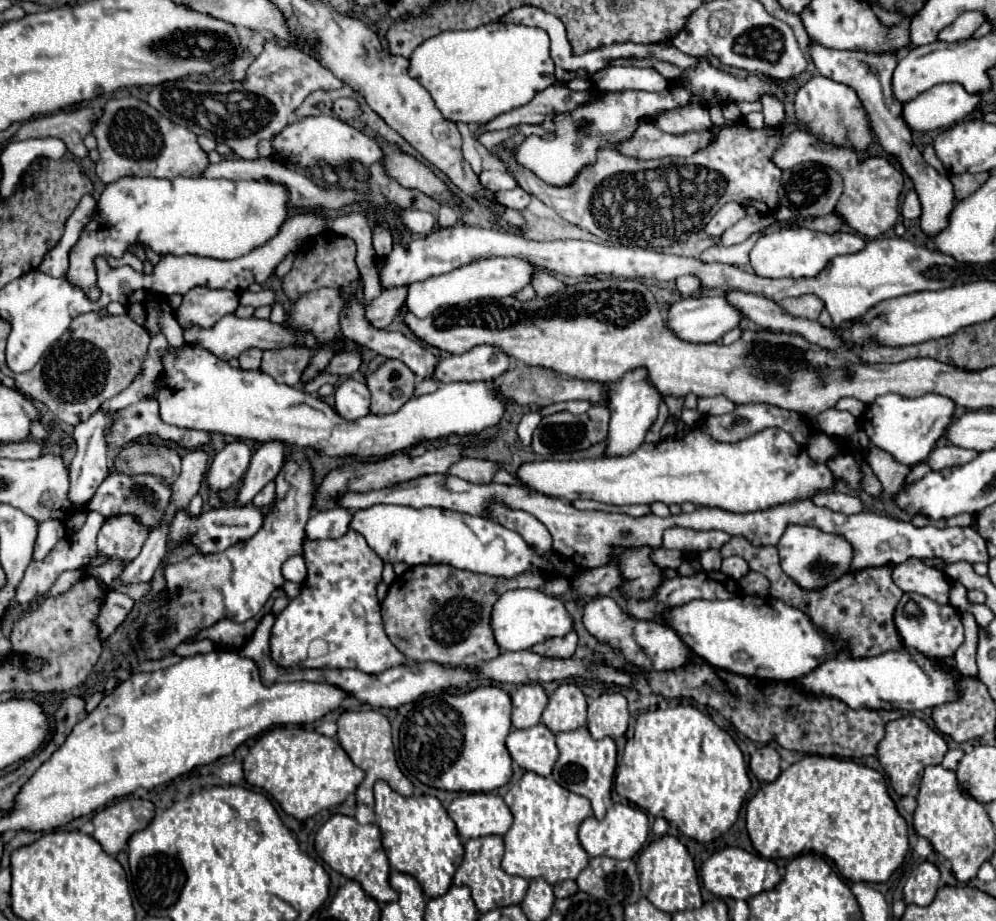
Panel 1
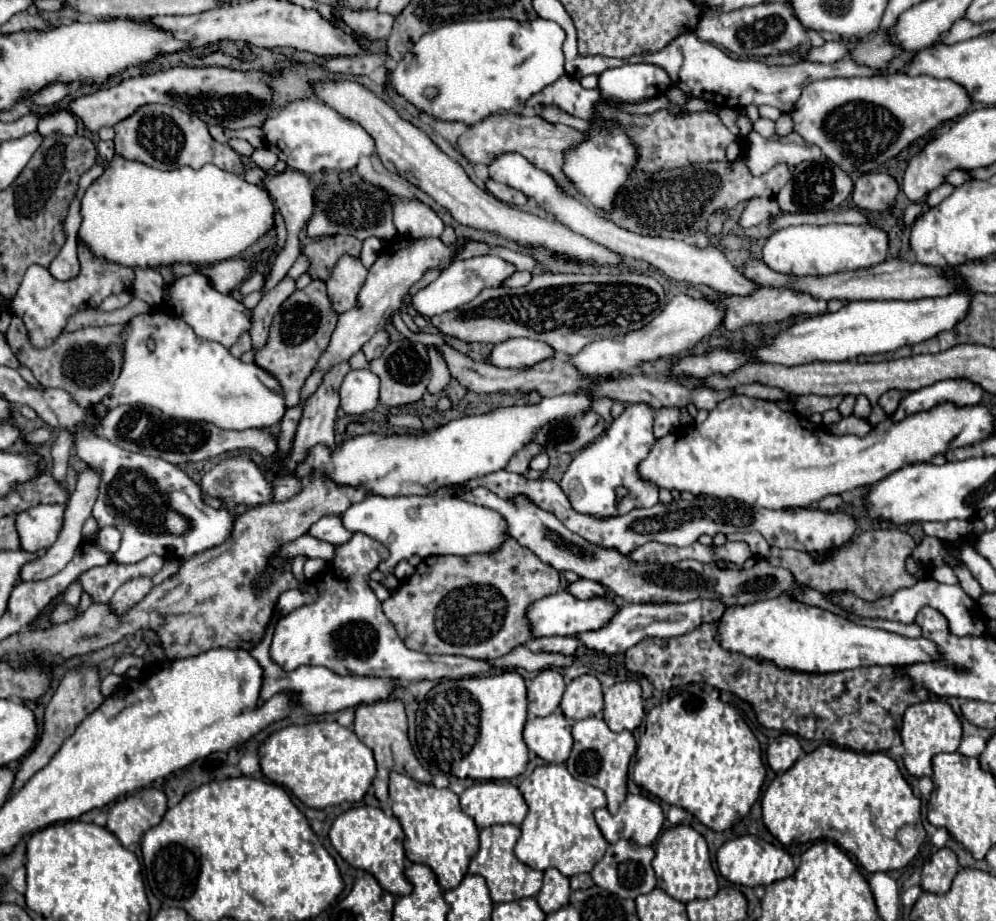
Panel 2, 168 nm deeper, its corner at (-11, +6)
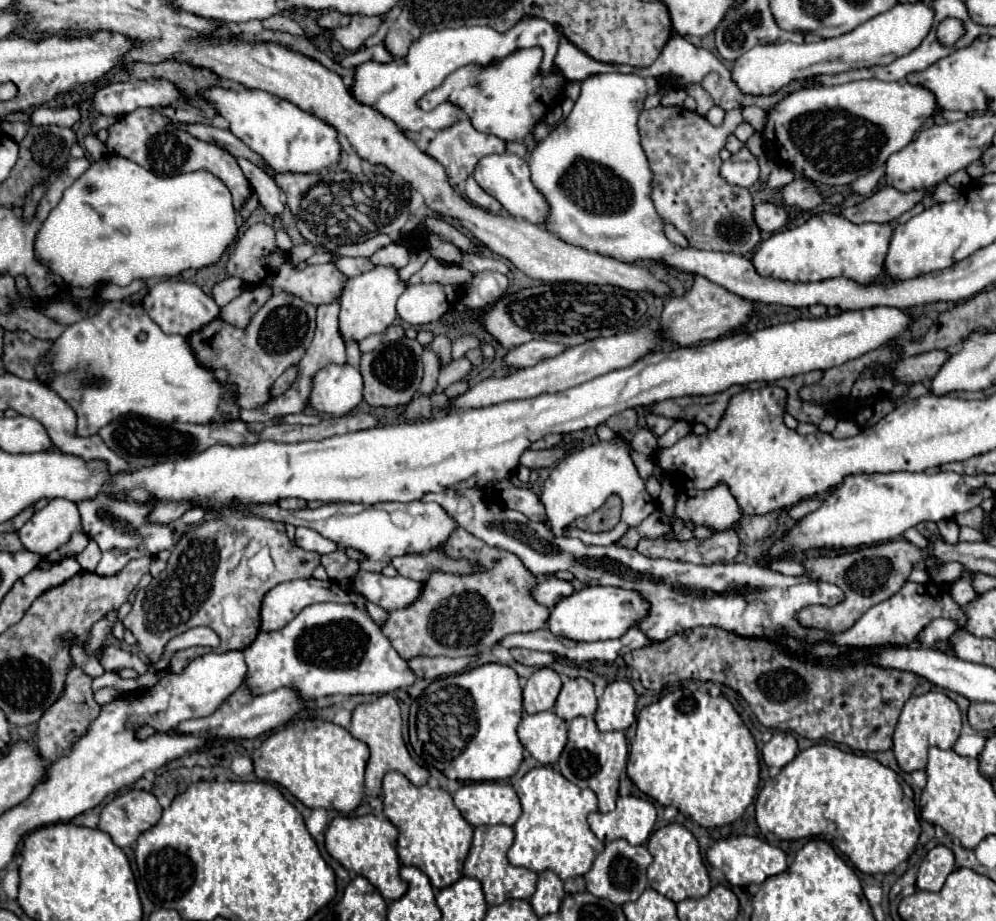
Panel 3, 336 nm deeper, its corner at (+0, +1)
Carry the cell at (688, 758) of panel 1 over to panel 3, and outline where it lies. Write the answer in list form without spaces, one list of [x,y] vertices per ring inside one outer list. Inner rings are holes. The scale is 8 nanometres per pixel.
[[[673,691],[657,703],[641,709],[637,717],[637,737],[631,741],[629,779],[649,797],[661,805],[677,807],[683,815],[691,817],[705,829],[715,829],[737,821],[747,805],[757,795],[759,783],[759,755],[753,735],[725,697],[711,697],[709,693]]]

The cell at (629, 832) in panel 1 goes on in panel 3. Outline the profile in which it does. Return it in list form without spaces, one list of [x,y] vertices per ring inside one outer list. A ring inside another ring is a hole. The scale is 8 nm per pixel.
[[[619,797],[611,813],[591,813],[589,825],[597,839],[603,843],[627,839],[631,845],[641,845],[653,833],[657,811],[651,801],[641,797]]]

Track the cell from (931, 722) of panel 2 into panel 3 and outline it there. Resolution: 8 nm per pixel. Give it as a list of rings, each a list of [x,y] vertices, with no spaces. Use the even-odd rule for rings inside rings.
[[[929,691],[921,697],[911,697],[899,715],[893,735],[893,753],[899,767],[905,773],[925,769],[929,747],[939,745],[939,749],[951,749],[959,737],[959,731],[961,731],[959,707],[945,693]]]

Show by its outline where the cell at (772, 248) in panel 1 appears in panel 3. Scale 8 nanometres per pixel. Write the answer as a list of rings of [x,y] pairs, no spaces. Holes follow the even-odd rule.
[[[817,213],[803,225],[783,229],[765,239],[753,255],[753,265],[759,275],[781,281],[823,281],[831,277],[847,277],[859,283],[871,283],[881,275],[891,235],[891,225],[855,225],[841,215]]]

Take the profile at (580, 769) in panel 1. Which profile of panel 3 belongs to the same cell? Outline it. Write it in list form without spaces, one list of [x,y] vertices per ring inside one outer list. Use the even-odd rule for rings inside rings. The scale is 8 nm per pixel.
[[[577,717],[569,723],[569,737],[567,745],[559,759],[559,773],[567,777],[567,781],[579,785],[581,789],[595,791],[599,799],[599,811],[609,813],[615,809],[617,789],[619,789],[619,775],[627,765],[627,739],[621,731],[603,733],[597,729],[593,717]]]

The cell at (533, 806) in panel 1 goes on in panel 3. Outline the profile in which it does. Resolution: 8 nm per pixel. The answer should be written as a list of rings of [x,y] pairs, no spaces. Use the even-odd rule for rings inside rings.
[[[551,765],[531,769],[513,785],[513,789],[519,795],[523,813],[513,825],[515,841],[507,851],[509,863],[535,873],[551,869],[563,881],[585,875],[591,869],[599,849],[603,851],[603,843],[591,833],[587,823],[587,815],[597,811],[595,793],[591,789],[579,789]]]

